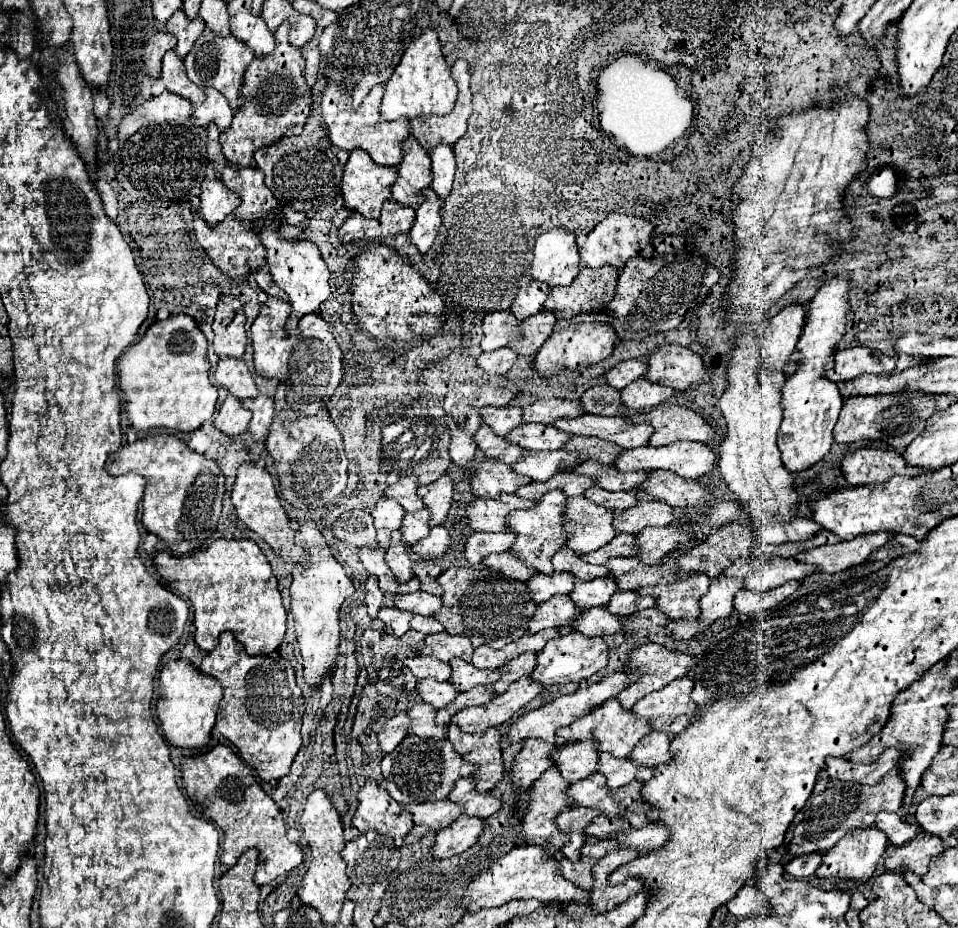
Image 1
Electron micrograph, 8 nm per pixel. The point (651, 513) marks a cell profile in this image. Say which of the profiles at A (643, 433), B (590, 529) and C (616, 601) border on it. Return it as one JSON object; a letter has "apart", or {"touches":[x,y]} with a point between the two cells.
{"A":"apart","B":{"touches":[613,523]},"C":"apart"}

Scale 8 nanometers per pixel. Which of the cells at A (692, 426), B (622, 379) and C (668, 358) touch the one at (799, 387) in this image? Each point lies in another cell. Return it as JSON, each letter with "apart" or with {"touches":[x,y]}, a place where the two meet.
{"A":"apart","B":"apart","C":"apart"}

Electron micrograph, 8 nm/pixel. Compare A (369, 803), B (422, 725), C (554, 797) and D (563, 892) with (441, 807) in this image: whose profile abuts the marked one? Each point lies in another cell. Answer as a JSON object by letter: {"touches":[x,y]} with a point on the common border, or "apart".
{"A":{"touches":[409,812]},"B":"apart","C":"apart","D":"apart"}

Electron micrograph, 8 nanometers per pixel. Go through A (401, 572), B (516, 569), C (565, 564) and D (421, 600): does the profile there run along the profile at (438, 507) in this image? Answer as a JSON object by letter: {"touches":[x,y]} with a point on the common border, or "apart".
{"A":"apart","B":"apart","C":"apart","D":"apart"}

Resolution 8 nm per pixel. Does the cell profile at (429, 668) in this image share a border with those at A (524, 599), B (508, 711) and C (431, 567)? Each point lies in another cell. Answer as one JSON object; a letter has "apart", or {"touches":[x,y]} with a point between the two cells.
{"A":"apart","B":"apart","C":"apart"}

